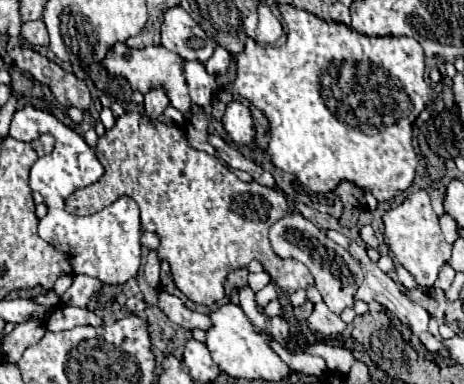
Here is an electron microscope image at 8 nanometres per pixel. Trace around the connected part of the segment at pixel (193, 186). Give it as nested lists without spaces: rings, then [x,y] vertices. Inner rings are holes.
[[[138,110],[124,112],[120,118],[116,118],[114,128],[106,130],[106,134],[98,138],[96,154],[106,168],[104,176],[96,184],[92,184],[92,188],[86,186],[74,192],[66,200],[66,210],[82,216],[82,214],[98,212],[98,208],[112,204],[118,196],[134,198],[136,204],[140,206],[142,230],[152,230],[158,234],[160,238],[158,258],[170,264],[174,284],[192,302],[212,304],[220,300],[224,296],[226,274],[234,268],[250,264],[252,258],[258,258],[264,270],[272,276],[272,280],[278,282],[278,286],[288,294],[294,292],[296,288],[306,288],[314,284],[312,274],[302,262],[292,258],[278,258],[268,242],[268,228],[288,212],[288,202],[284,192],[262,186],[256,180],[242,182],[216,156],[190,148],[184,130],[174,122],[166,122],[164,126],[160,120],[152,120],[146,114],[140,114]]]

